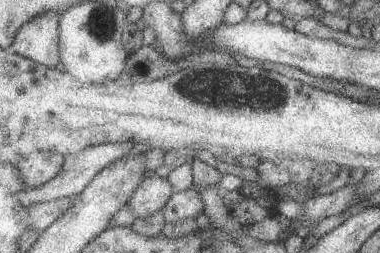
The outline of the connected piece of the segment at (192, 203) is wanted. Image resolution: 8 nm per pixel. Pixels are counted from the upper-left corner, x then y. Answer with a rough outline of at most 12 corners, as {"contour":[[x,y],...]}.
{"contour":[[194,188],[175,192],[163,209],[167,223],[197,219],[204,213]]}

